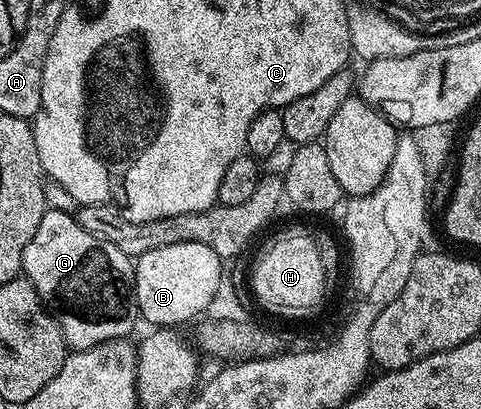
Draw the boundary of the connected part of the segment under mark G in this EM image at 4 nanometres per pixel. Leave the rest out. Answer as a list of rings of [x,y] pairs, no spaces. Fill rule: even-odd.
[[[47,209],[44,220],[40,220],[40,228],[36,228],[36,236],[32,236],[32,240],[28,240],[28,248],[24,248],[21,273],[33,284],[42,305],[60,324],[64,340],[71,351],[87,350],[108,340],[126,338],[133,332],[134,325],[139,325],[134,262],[127,254],[120,252],[116,244],[108,244],[108,240],[100,240],[92,236],[92,232],[84,232],[75,215]]]

